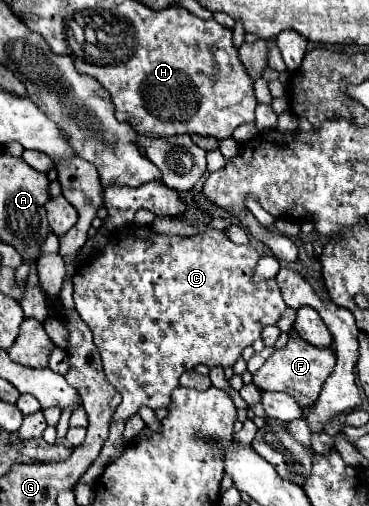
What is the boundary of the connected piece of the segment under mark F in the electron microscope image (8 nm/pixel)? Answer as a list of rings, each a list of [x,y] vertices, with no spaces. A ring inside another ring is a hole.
[[[290,330],[288,334],[290,334],[288,344],[284,348],[276,350],[264,362],[264,366],[254,374],[254,384],[258,384],[258,388],[266,390],[266,392],[286,392],[286,394],[294,396],[302,408],[308,408],[308,406],[312,406],[312,402],[316,402],[316,398],[322,390],[322,384],[332,374],[332,370],[336,366],[336,356],[330,348],[316,348],[316,346],[304,342],[294,330]]]

